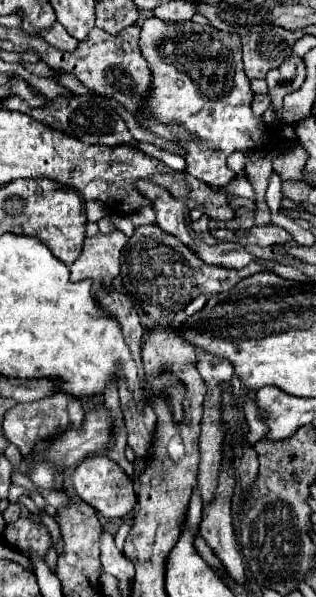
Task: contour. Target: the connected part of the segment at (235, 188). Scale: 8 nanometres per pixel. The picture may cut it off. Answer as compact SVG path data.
M237 174L227 186L223 186L229 194L233 194L233 196L243 196L243 198L251 198L253 200L253 188L251 188L251 184L247 182L247 178L243 176L243 174Z

